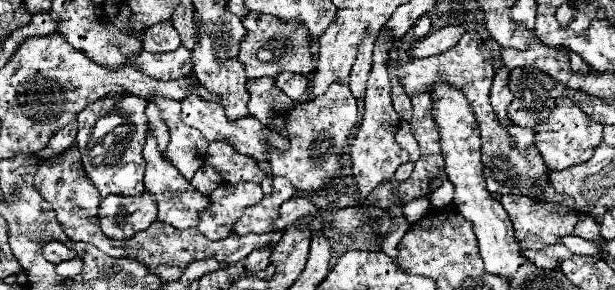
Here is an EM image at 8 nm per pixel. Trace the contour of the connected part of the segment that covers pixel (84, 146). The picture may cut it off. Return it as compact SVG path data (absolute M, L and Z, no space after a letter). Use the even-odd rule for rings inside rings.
M96 102L86 106L82 114L78 116L78 136L76 142L80 146L82 154L82 166L90 182L98 188L100 198L104 200L108 194L116 196L142 196L144 194L144 170L146 162L142 158L142 146L146 142L146 124L134 124L130 118L126 118L126 124L118 124L114 130L110 130L100 140L94 138L94 128L100 118L106 116L106 108L96 108Z

